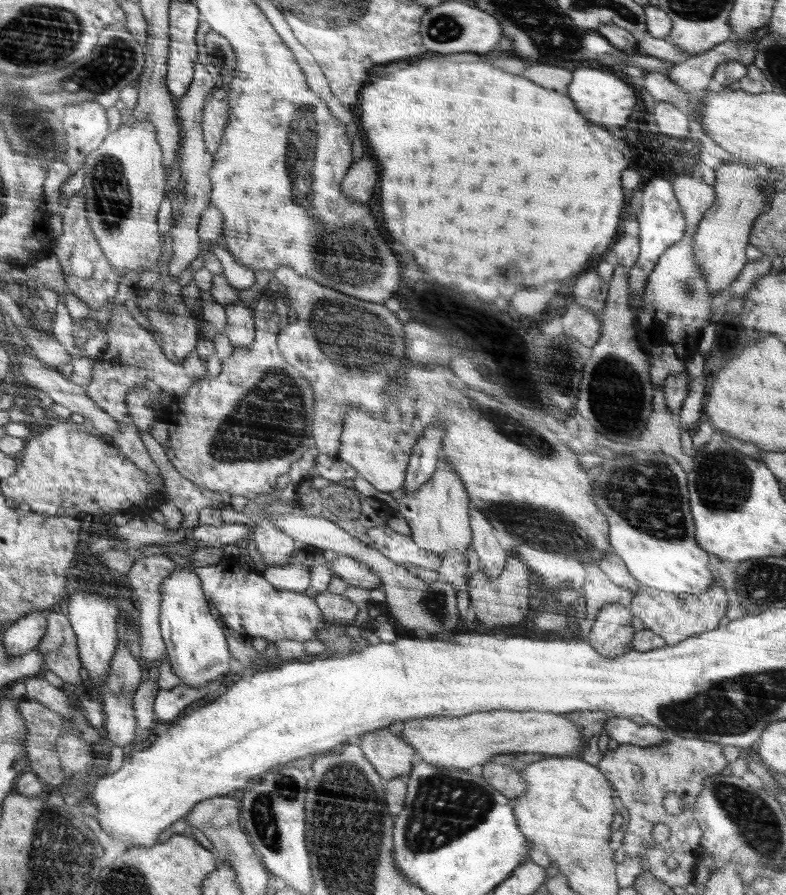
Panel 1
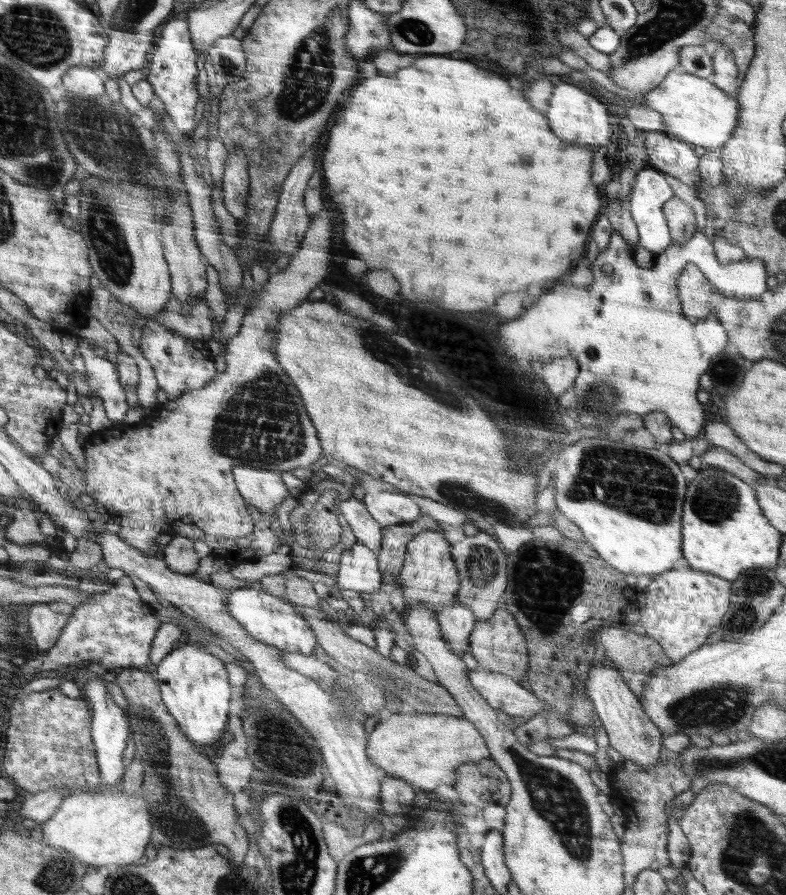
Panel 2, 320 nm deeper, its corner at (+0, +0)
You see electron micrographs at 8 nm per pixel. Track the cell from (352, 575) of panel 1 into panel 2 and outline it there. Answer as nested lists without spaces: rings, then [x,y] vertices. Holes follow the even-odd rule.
[[[355,543],[341,554],[336,576],[337,586],[359,593],[375,593],[382,582],[377,553],[362,543]]]

